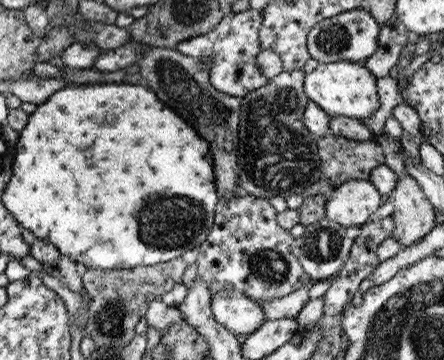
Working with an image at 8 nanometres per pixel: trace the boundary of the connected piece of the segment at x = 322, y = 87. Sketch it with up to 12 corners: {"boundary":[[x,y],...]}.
{"boundary":[[363,62],[319,63],[303,90],[331,116],[363,122],[380,107]]}

